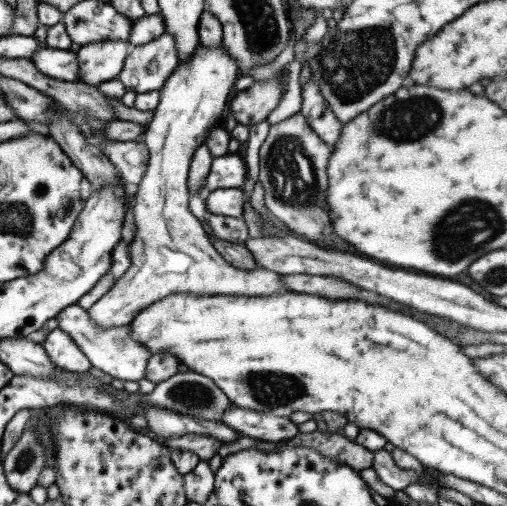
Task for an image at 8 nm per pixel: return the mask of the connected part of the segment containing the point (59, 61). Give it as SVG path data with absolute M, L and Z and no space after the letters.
M47 45L39 48L30 59L47 77L79 83L77 54L69 50L53 49Z

